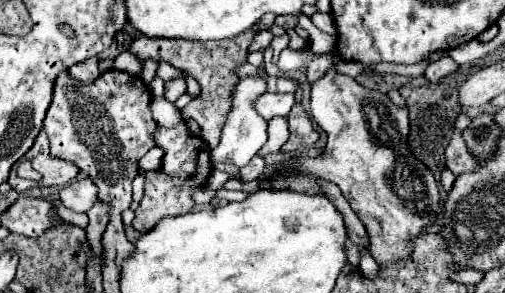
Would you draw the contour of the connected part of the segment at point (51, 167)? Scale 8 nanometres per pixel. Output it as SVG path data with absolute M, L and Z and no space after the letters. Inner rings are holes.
M44 129L38 133L32 149L24 155L24 159L32 159L32 167L44 177L42 179L44 187L66 185L78 175L76 165L50 155L50 141L48 141L48 135L44 133Z

